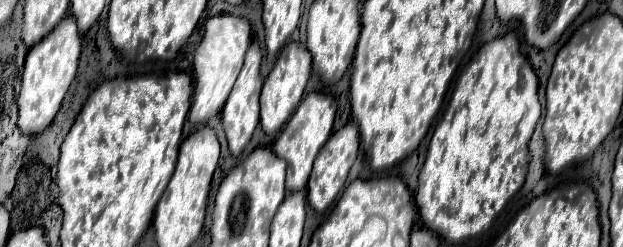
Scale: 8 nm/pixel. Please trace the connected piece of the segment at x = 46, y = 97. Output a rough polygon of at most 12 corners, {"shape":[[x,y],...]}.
{"shape":[[66,16],[28,52],[18,126],[52,124],[76,76],[82,37]]}

